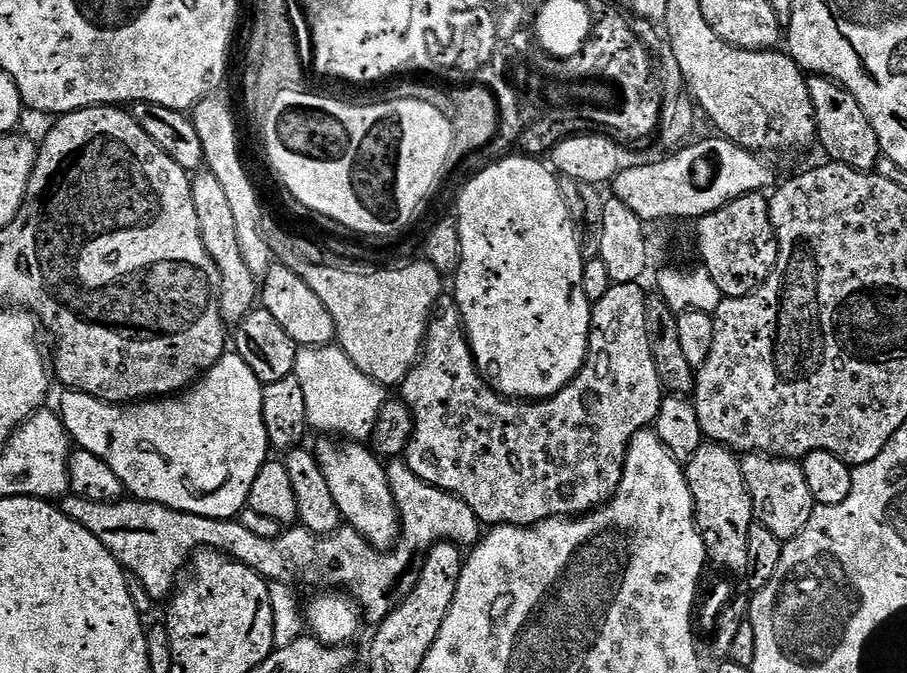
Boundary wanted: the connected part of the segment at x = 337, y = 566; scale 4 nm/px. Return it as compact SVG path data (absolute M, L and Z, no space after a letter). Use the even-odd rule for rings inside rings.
M403 459L391 461L387 469L390 490L394 494L396 509L400 511L400 539L391 550L374 547L366 537L358 534L358 530L347 526L342 526L337 532L331 532L329 536L319 536L305 528L292 526L274 538L258 538L254 530L246 530L246 526L242 526L236 518L211 520L135 498L94 502L69 494L59 501L58 507L74 522L86 526L86 530L90 530L90 534L94 534L94 538L98 538L98 542L102 542L102 546L110 550L110 554L119 562L125 573L138 578L138 582L146 586L146 594L150 594L153 602L167 601L175 593L178 581L197 548L216 548L237 560L239 564L250 566L250 570L254 570L269 582L296 585L301 589L304 587L316 588L312 590L339 590L355 600L363 619L367 623L369 620L369 625L375 626L381 624L405 600L410 590L414 590L420 577L422 554L426 554L434 545L441 542L459 544L461 549L468 550L479 544L482 539L480 519L474 514L474 510L470 510L470 506L466 506L466 502L462 502L462 498L418 478L418 474L414 474Z

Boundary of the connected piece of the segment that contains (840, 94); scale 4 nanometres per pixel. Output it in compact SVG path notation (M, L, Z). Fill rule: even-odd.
M808 76L810 102L814 102L814 118L816 119L816 140L824 147L829 161L845 164L859 172L871 172L882 160L878 134L874 134L874 126L870 126L870 118L866 118L866 110L858 106L858 98L850 94L835 80L827 76Z

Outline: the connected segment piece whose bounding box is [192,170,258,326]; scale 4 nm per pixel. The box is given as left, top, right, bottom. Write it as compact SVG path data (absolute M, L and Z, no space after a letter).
M200 170L192 176L192 197L194 210L198 210L198 230L214 266L220 275L220 309L225 325L241 324L258 304L258 278L250 274L246 258L242 258L242 246L238 246L238 230L234 227L234 213L222 182L207 170Z

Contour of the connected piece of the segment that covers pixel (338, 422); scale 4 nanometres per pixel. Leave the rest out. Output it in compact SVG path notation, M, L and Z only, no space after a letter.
M335 343L317 348L297 347L294 374L302 386L308 423L313 429L316 427L320 434L335 434L353 442L371 441L378 410L382 410L386 399L383 384L366 378Z

